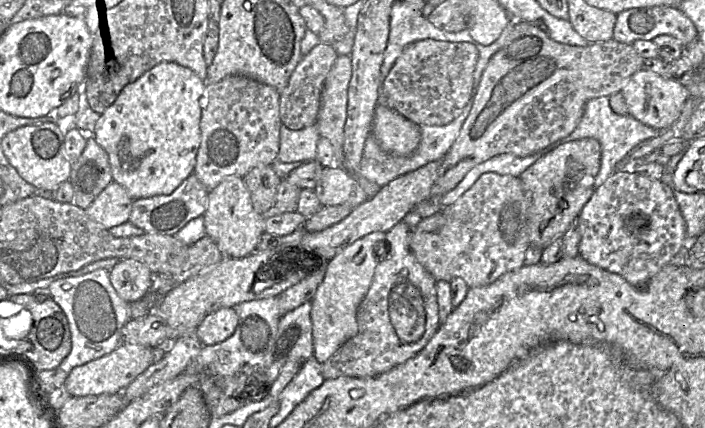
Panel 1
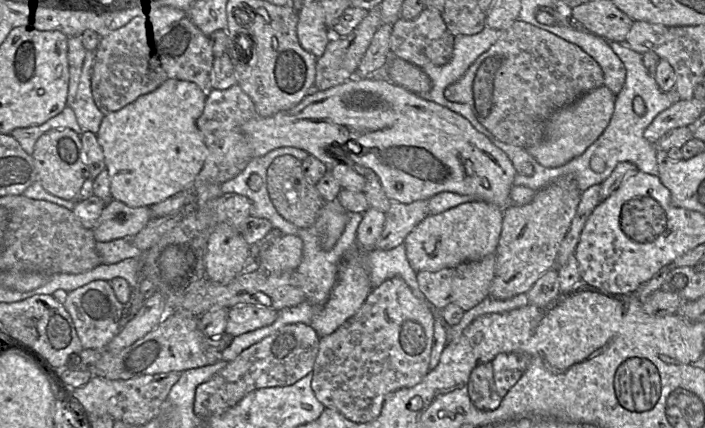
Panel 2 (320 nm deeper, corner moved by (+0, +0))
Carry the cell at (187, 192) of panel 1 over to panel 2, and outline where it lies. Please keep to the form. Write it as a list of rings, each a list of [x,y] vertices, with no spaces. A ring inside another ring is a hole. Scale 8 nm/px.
[[[109,202],[92,229],[96,242],[133,238],[152,219],[151,210],[132,210],[116,202]]]

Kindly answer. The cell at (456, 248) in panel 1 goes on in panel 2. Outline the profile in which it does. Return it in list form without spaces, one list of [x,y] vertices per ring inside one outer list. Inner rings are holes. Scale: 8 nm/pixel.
[[[493,253],[480,260],[464,262],[455,267],[437,271],[419,271],[417,272],[417,282],[426,300],[436,308],[441,310],[446,305],[454,303],[467,311],[488,296],[495,269],[496,255]]]

